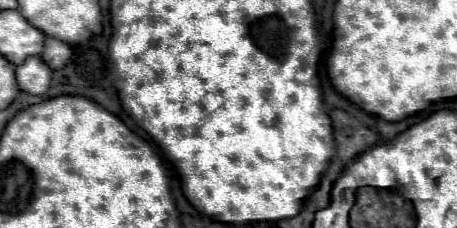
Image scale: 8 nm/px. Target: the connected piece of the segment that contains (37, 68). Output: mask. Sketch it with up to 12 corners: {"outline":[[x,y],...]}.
{"outline":[[40,56],[16,66],[18,86],[46,94],[52,70]]}

